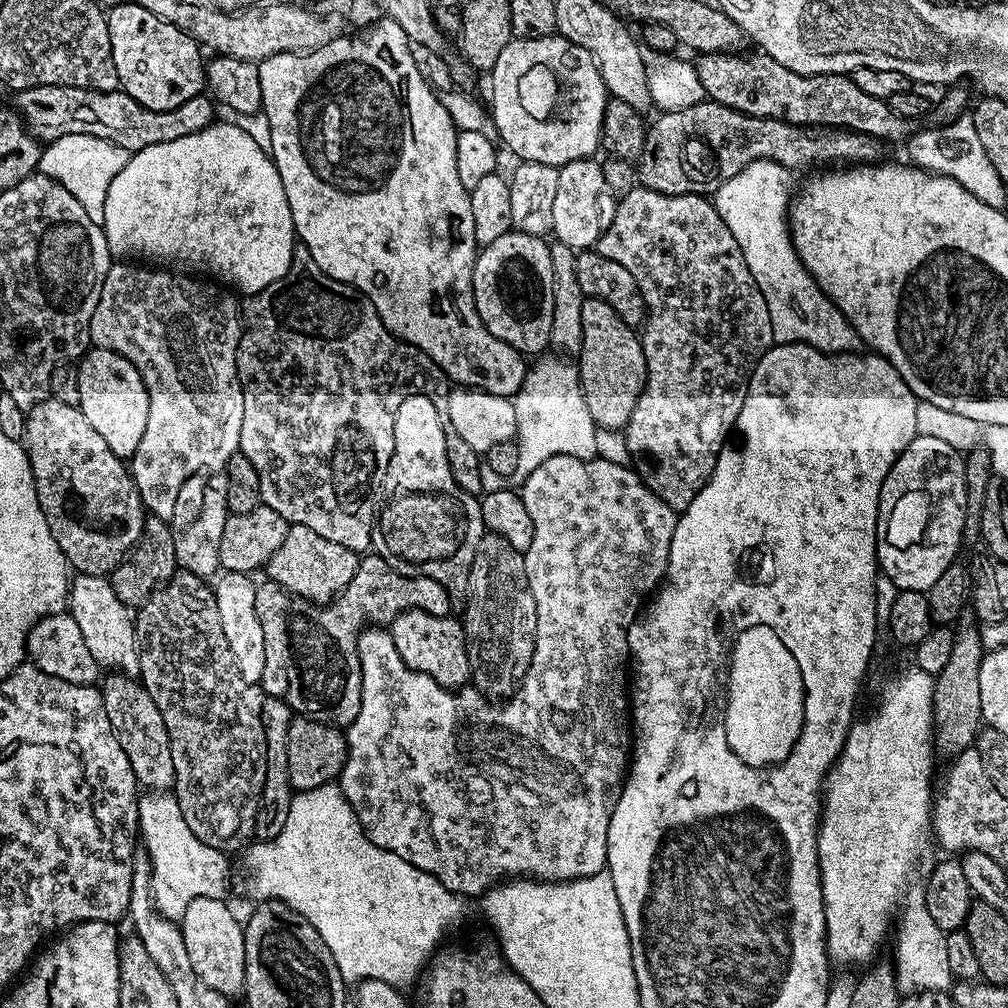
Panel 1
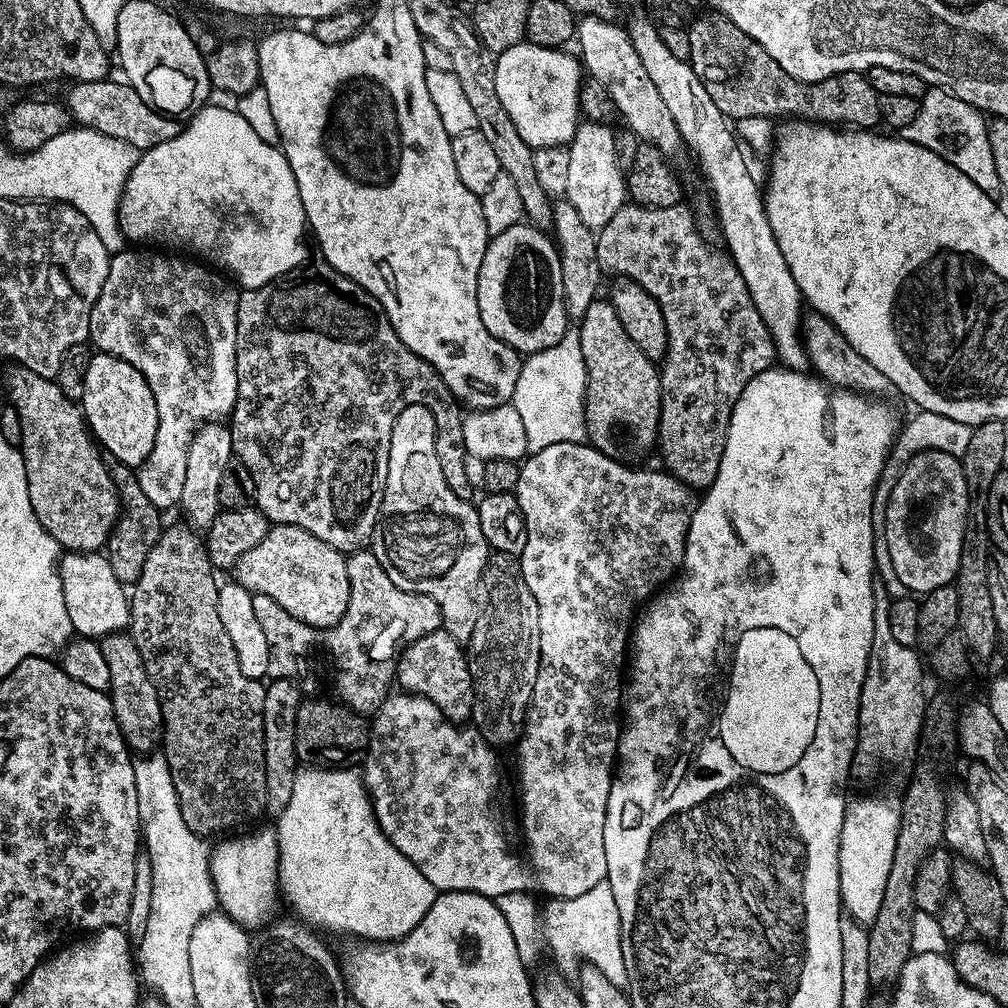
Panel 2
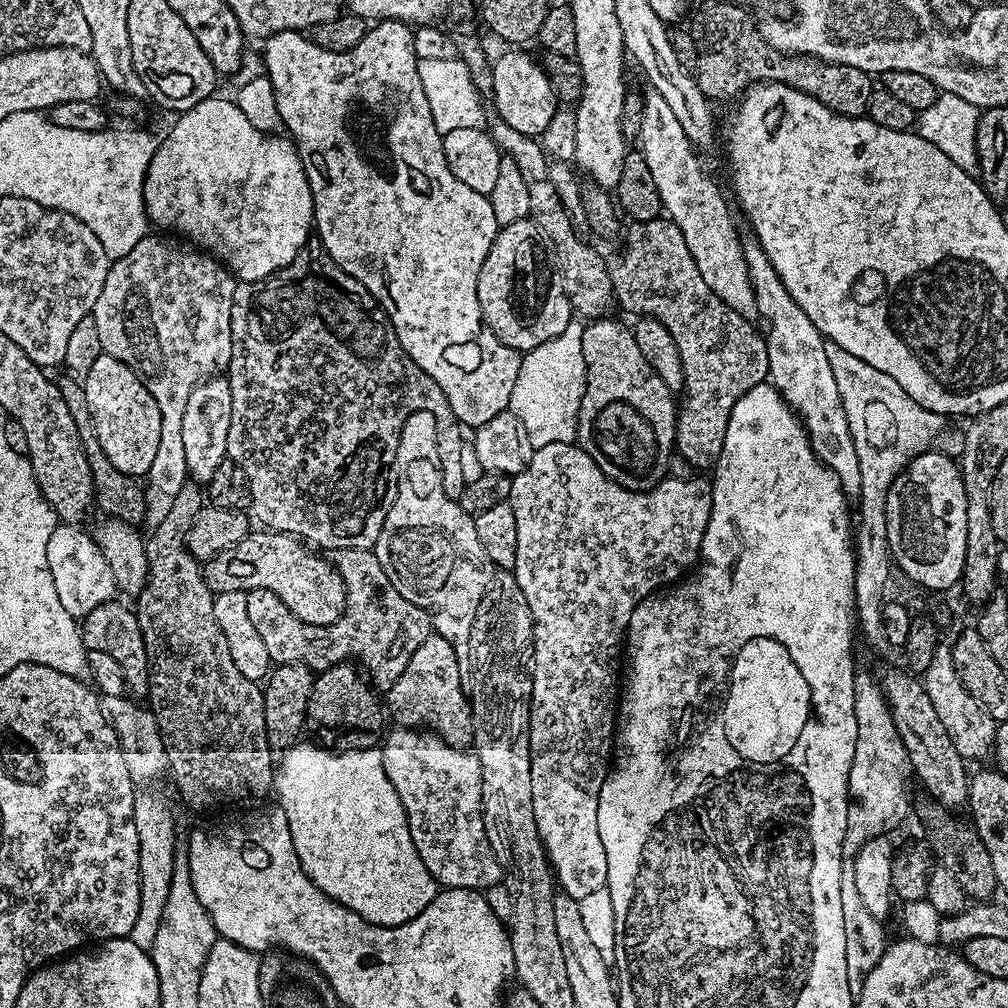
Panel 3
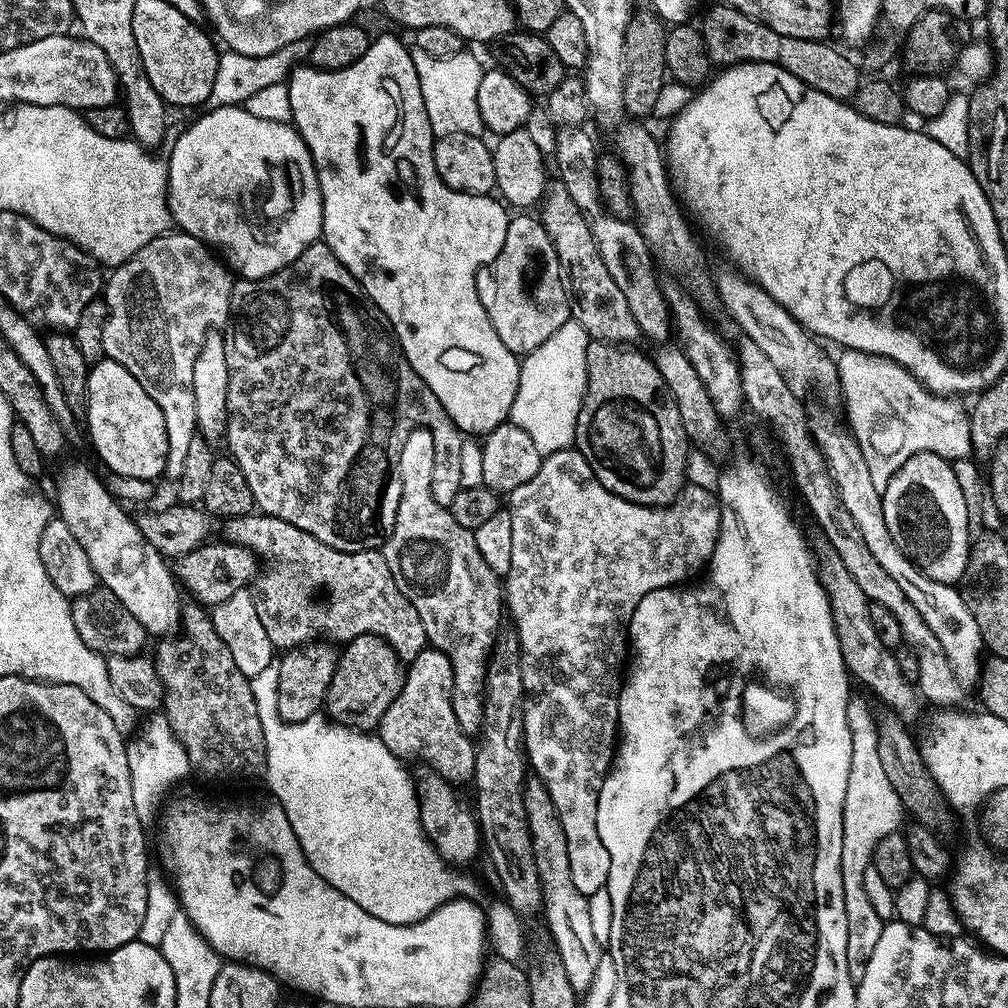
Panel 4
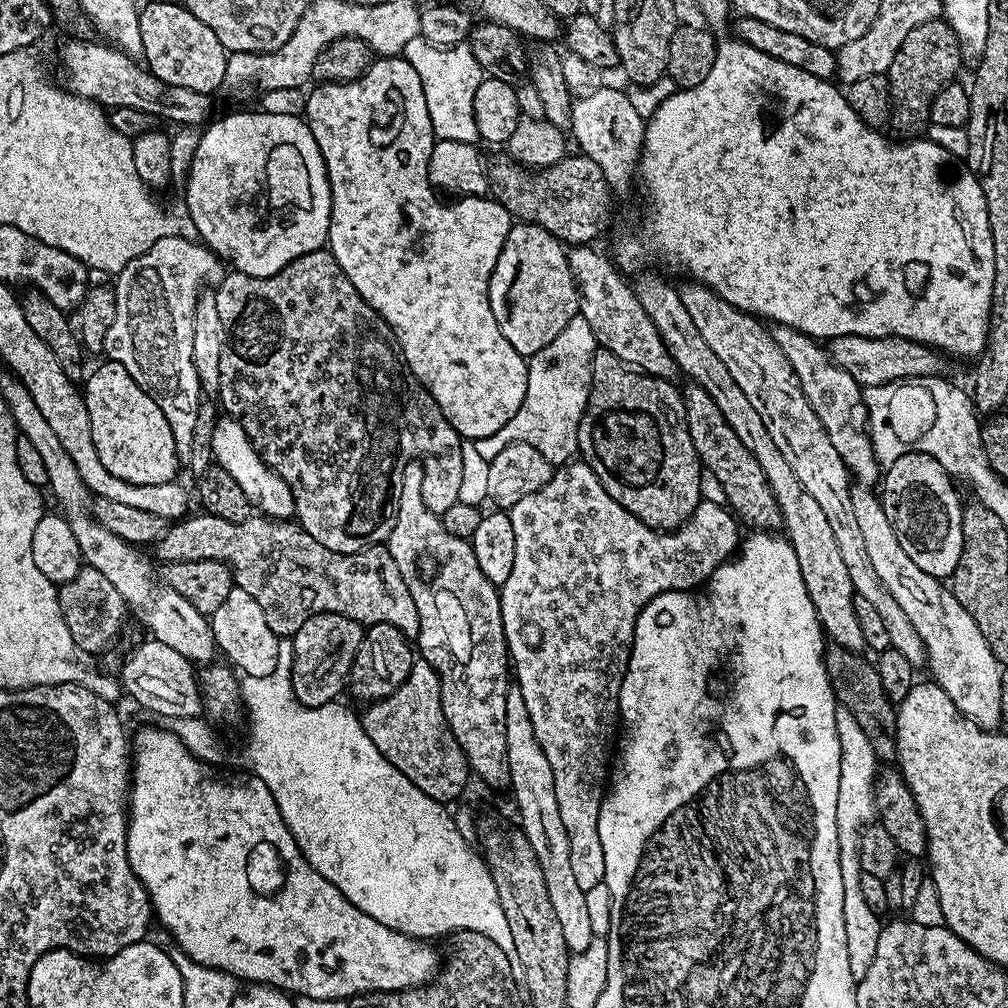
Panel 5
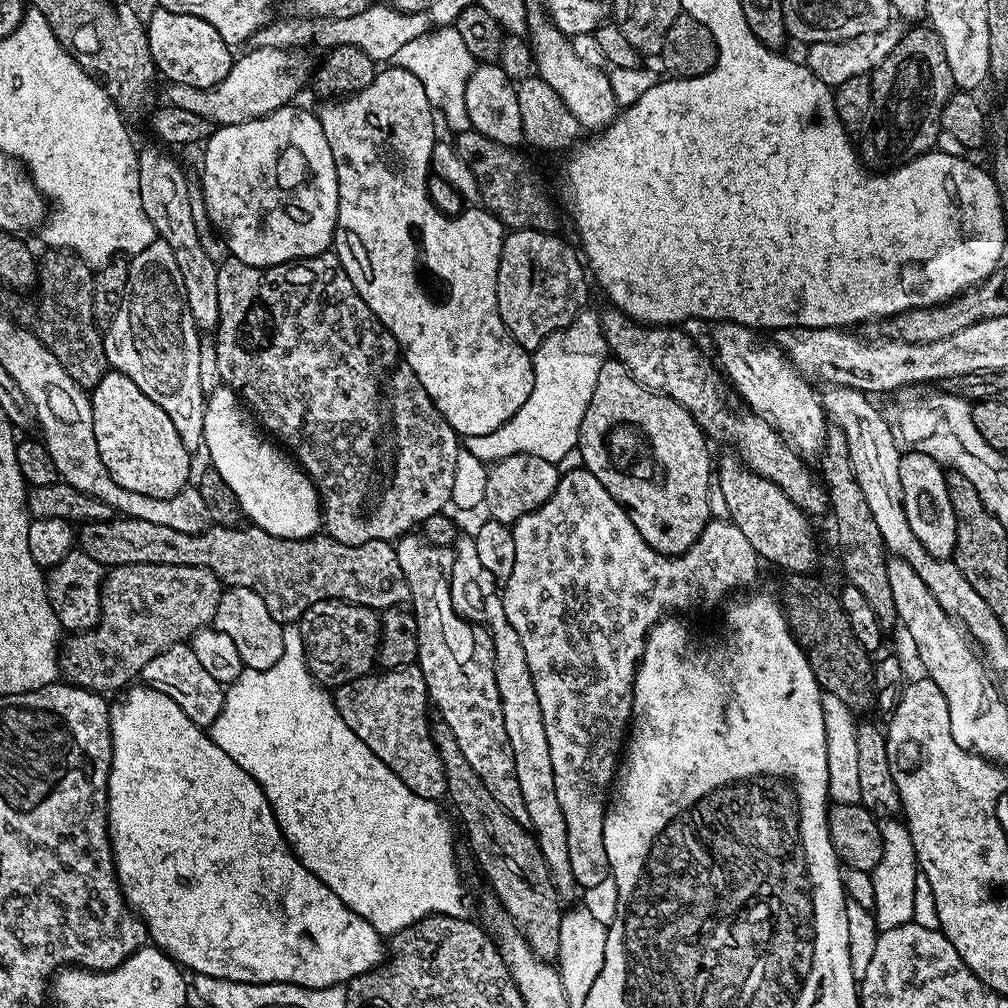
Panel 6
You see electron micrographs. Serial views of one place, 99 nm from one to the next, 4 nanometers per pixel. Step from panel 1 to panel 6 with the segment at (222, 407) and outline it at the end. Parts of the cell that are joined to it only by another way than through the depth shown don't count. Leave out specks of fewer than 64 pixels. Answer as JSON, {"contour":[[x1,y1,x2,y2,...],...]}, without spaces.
{"contour":[[158,238,131,257,122,310,118,310,118,318,114,318,103,338,109,365,129,376,146,398,162,406,170,414,182,446,188,452,199,453,204,442,206,403,206,393,200,385,202,336,191,317,174,253,164,240]]}

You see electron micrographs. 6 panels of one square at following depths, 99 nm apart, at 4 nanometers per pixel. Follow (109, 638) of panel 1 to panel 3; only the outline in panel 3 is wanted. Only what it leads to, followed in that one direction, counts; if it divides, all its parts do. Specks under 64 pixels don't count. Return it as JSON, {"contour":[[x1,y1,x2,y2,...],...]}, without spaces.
{"contour":[[57,523,50,542,46,542,46,566,50,566,50,578,54,578,54,590,58,590,62,610,77,618,98,610,98,606,109,603,118,592,114,574,110,574,110,562,106,562,95,539,82,529,74,524]]}

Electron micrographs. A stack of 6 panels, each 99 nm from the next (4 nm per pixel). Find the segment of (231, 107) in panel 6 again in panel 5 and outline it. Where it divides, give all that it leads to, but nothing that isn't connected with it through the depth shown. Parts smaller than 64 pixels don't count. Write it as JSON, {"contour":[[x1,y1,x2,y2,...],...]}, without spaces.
{"contour":[[72,38,67,42,69,44,60,52,60,72,64,75,63,87,76,96,92,100,108,110,142,110,153,118,161,116,164,120,173,120,176,126,203,125,209,119,213,99,209,93,186,90,186,86,170,86,133,57,107,42,95,44,92,38]]}

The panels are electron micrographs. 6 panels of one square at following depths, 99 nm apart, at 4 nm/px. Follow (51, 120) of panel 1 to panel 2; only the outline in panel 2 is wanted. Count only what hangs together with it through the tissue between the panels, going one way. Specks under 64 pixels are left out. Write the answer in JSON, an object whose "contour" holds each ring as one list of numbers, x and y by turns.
{"contour":[[105,78,94,82,81,80,71,85,66,107,69,116,77,125,93,128,95,132,126,142,137,150,153,148,180,133,181,125,175,119,150,107,128,83,112,79]]}

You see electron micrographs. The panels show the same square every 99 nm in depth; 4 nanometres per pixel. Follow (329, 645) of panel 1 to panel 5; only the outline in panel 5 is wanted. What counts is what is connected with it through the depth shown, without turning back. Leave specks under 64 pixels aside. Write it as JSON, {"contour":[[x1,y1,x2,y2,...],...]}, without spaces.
{"contour":[[192,514,175,521,165,531,164,537,156,541,155,559,164,564,199,560,217,560,226,564,232,572,233,585,246,590,246,594,250,594,250,598,254,598,254,602,262,606,262,614,266,614,266,623,269,624,270,630,274,630,276,636,291,638,298,630,298,626,306,622,306,618,314,614,333,612,365,626,398,626,398,630,402,630,404,636,419,637,418,606,414,606,414,598,410,598,410,589,402,579,402,573,394,563,390,550,384,544,372,544,360,552,335,552,326,550,322,542,310,538,310,534,306,534,306,530,291,519,274,520,263,514,254,514,246,522,226,522,226,518,199,515]]}

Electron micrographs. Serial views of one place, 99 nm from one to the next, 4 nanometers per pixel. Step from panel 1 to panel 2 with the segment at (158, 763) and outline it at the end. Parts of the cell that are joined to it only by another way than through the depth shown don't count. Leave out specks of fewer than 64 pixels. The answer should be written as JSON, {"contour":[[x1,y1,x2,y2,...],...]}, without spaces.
{"contour":[[112,632,108,636,99,637,98,643,102,658,106,658,106,666,110,669,108,692,112,697,114,718,120,732,133,753,151,753,155,749,152,747,155,744,157,747,162,740,162,714,158,690,154,690,154,682,150,682,150,674,146,674,142,654,131,635,124,632]]}

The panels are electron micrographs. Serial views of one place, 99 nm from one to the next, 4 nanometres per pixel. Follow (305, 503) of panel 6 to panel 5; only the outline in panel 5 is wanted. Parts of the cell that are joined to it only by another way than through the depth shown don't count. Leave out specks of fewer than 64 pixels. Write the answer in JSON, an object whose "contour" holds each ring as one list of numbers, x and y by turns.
{"contour":[[227,414,221,415,214,426,212,454,215,463,220,464,230,473,234,482,238,482,238,486,242,486,246,498,250,498,253,505,263,515,274,520,286,520,295,513,296,503,292,487,274,469,268,468,266,462,262,462,262,458,256,453,250,442,246,430,242,430,240,423]]}

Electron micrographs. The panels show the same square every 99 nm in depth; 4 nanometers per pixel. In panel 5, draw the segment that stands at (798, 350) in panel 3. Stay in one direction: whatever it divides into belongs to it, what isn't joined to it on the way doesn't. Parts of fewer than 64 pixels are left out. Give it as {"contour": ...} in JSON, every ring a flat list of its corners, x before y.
{"contour":[[856,482,851,489,850,503,858,517,866,554,870,554,870,562,886,590,894,594,898,606,902,606,910,622,914,622,914,630,918,630,928,651,927,665,932,668,931,679,935,687,947,694,965,720,972,720,983,728,999,729,1002,724,1002,678,1006,672,1000,667,998,658,994,658,990,646,986,646,978,622,970,618,962,602,958,602,951,587,941,577,926,574,926,570,921,570,910,559,910,554,902,550,898,534,894,534,894,526,890,526,890,518,886,518,883,499,877,493,875,496,867,484]]}

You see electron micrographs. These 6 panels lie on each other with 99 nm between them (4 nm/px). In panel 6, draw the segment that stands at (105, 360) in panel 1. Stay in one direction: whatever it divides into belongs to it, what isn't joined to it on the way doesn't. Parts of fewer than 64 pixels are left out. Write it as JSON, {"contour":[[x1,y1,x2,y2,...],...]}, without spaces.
{"contour":[[110,370,98,382,96,388,91,389,90,399,94,414,94,438,98,438,98,454,102,458,104,468,126,490,134,490,134,494,146,494,146,498,170,498,178,494,183,488,189,487,192,476,193,453,182,446,182,438,178,438,178,430,174,430,174,422,170,422,170,414,162,410,129,376]]}

